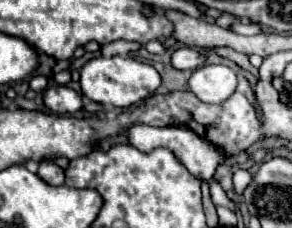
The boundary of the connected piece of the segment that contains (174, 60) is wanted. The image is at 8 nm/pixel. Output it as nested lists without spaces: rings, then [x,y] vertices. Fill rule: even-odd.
[[[180,47],[180,49],[172,51],[170,63],[172,63],[174,69],[190,69],[190,71],[194,71],[196,67],[200,67],[204,63],[204,53],[196,51],[196,49],[190,49],[190,47]]]

